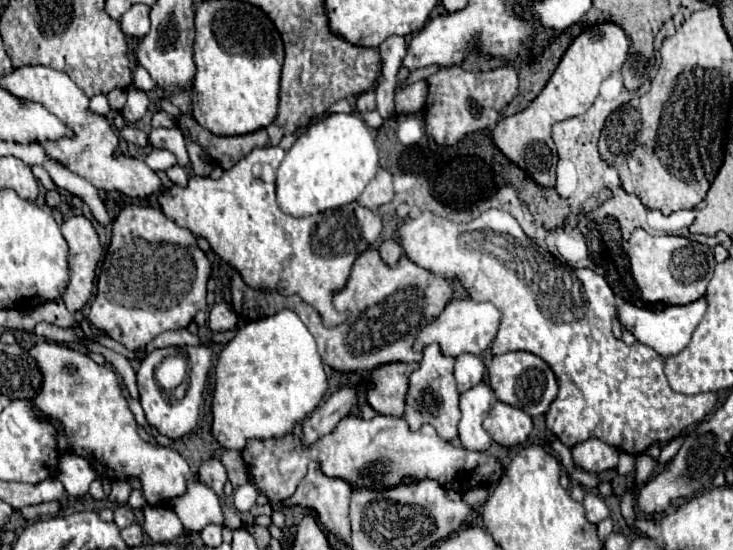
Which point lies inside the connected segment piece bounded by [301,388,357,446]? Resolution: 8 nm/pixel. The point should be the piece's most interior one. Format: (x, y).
(322, 421)

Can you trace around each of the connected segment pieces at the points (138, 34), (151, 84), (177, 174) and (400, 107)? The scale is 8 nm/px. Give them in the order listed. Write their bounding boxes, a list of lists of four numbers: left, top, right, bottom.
[[121,4,149,38],[133,70,157,92],[167,166,189,186],[395,80,429,114]]

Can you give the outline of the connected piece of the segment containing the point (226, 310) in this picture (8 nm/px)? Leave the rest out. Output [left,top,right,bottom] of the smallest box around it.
[208,303,239,332]

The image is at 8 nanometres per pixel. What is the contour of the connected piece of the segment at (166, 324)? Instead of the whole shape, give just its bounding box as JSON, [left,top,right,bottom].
[89,206,211,352]

